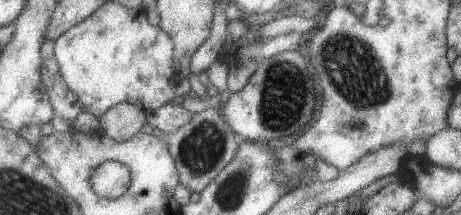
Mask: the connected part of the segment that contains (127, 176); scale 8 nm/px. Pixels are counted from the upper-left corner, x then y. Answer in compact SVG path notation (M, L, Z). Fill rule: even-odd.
M106 161L96 169L92 185L99 196L120 199L133 185L133 169L121 161Z

